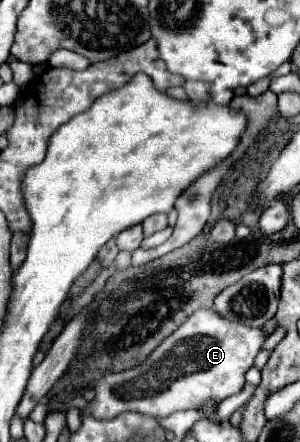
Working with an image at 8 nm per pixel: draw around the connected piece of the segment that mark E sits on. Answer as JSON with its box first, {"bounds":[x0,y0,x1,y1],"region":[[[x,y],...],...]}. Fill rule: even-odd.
{"bounds":[85,308,265,418],"region":[[[201,308],[167,336],[149,354],[147,362],[123,372],[105,374],[95,386],[95,400],[85,410],[95,418],[115,418],[127,410],[165,418],[179,410],[199,410],[205,404],[221,402],[243,390],[245,372],[253,366],[263,342],[265,334],[261,328],[227,322],[215,310]]]}

